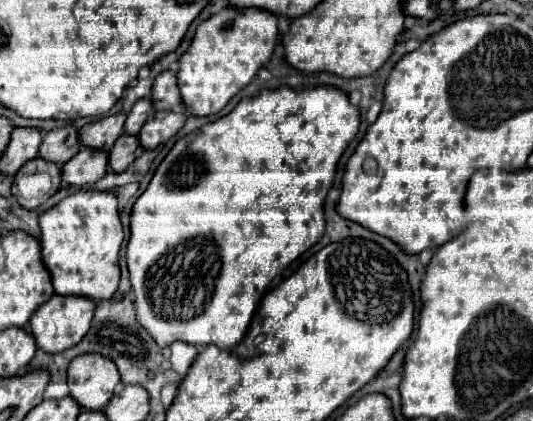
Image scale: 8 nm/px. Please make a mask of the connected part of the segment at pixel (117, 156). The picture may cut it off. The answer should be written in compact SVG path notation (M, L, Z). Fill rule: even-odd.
M123 133L115 141L113 149L109 151L109 167L111 167L111 171L115 171L115 173L125 171L135 161L137 149L139 149L139 139L135 135Z

